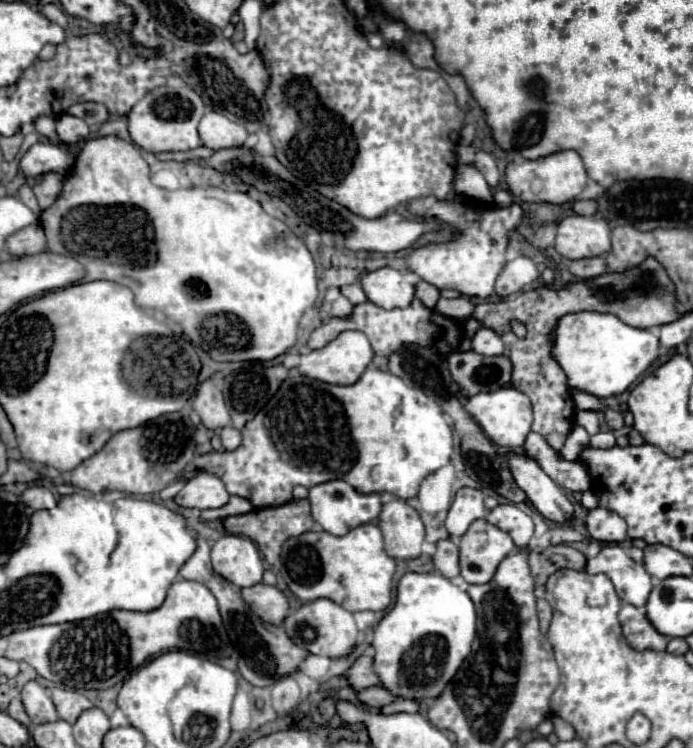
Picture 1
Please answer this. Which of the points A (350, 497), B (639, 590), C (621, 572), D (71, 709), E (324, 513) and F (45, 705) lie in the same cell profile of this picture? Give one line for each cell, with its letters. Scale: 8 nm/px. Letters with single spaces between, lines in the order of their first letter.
A E
B C
D
F

